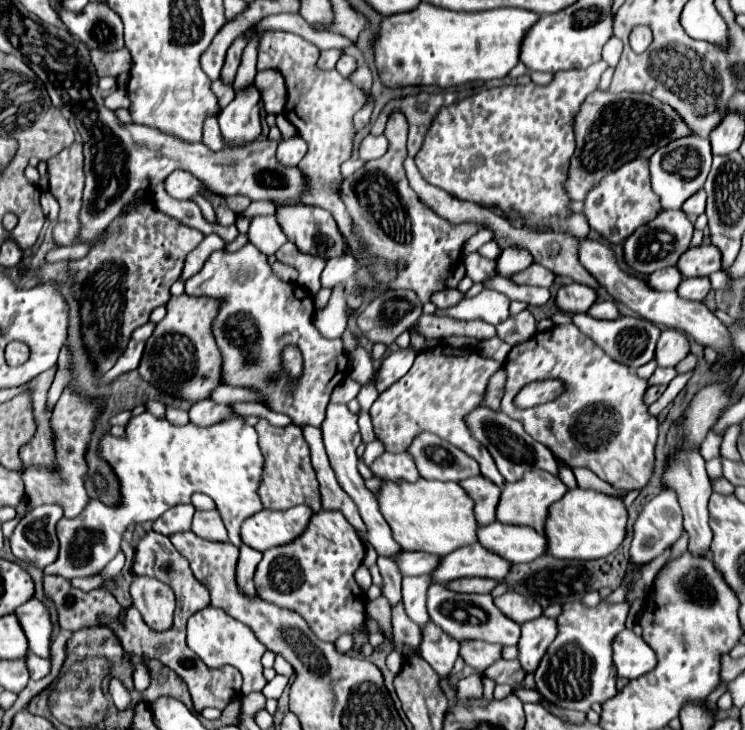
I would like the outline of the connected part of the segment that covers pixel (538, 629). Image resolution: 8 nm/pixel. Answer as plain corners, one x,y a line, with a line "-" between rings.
539,616
535,620
521,624
521,640
517,648
519,648
519,664
525,674
537,670
537,664
541,662
543,654
547,652
555,636
557,636
557,622
553,618

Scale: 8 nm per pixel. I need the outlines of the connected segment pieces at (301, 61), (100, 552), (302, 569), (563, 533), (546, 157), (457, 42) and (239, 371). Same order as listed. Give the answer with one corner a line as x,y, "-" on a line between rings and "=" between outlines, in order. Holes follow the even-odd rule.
265,30
259,34
257,54
259,54
257,70
273,68
273,70
281,72
281,76
285,80
285,88
287,88
285,116
293,122
299,136
309,144
309,150
299,164
299,168
303,170
303,174
309,180
309,190
301,196
301,202
329,210
331,216
335,218
341,234
347,238
349,249
356,260
362,265
368,265
373,277
380,283
391,282
396,278
393,264
368,252
368,247
353,232
353,220
347,214
345,204
341,202
341,198
337,194
337,184
341,182
339,166
351,158
355,138
353,116
363,108
365,92
359,90
349,80
345,80
337,70
329,70
329,72
319,70
317,68
319,48
315,44
303,40
297,34
=
143,412
139,416
133,416
125,426
125,436
113,436
111,432
105,432
99,440
99,458
103,458
119,478
121,486
121,504
107,506
99,500
89,500
85,510
73,519
62,517
57,524
57,536
61,542
61,552
57,562
45,568
45,574
61,574
65,578
83,578
93,576
101,572
119,552
121,540
125,530
131,524
143,524
143,522
155,522
163,512
177,504
189,504
191,496
195,492
203,492
213,498
217,504
217,510
225,522
229,541
238,548
242,545
240,529
243,520
253,516
257,510
263,510
261,498
257,496
257,488
261,484
263,476
263,454
257,444
257,432
253,426
245,422
243,416
229,416
213,426
175,426
167,418
157,418
151,412
=
321,510
311,518
307,530
295,542
287,546
271,548
263,553
263,560
259,562
255,572
255,588
263,600
275,602
283,608
299,612
319,640
335,642
341,634
350,633
354,638
354,650
360,651
361,646
368,642
369,634
363,634
359,630
365,618
365,592
357,586
353,574
361,566
363,558
365,558
365,546
359,540
355,528
345,520
345,516
341,512
=
575,488
569,490
559,502
555,502
549,510
545,536
549,540
547,554
557,558
573,558
573,560
595,560
611,554
625,538
627,526
627,508
623,498
609,496
595,490
=
601,60
585,70
557,72
545,86
505,84
499,88
483,90
461,102
443,106
425,134
423,146
415,156
415,164
421,176
459,200
469,200
483,208
497,208
501,212
515,212
523,218
527,228
541,232
561,232
563,222
573,214
569,196
565,192
565,180
569,176
569,160
575,152
573,122
583,100
597,90
601,74
607,70
607,62
=
421,2
415,10
387,16
381,24
381,38
375,44
375,62
385,86
417,86
417,84
437,84
441,88
457,86
473,80
493,80
505,78
511,68
519,62
521,42
527,30
539,20
535,12
521,8
495,8
485,12
455,12
441,6
=
245,244
237,252
225,252
225,250
213,252
205,262
203,270
185,282
185,292
189,296
209,296
221,300
219,312
212,323
212,333
223,360
221,362
223,384
255,390
257,394
263,396
263,404
269,410
287,414
295,426
321,426
331,392
345,378
345,372
349,368
349,358
341,338
329,340
321,336
321,332
315,328
313,324
315,306
309,294
299,296
299,288
295,284
285,284
279,276
275,276
271,266
267,264
267,256
261,254
253,244
-
289,344
295,344
303,356
301,378
291,378
283,368
281,354
283,348

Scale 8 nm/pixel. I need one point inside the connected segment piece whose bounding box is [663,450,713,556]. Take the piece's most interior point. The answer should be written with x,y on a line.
688,477

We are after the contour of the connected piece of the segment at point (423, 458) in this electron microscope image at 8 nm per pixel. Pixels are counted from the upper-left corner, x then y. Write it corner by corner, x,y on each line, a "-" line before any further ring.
431,432
417,434
407,452
413,456
421,478
427,480
461,482
479,474
479,464
471,456

